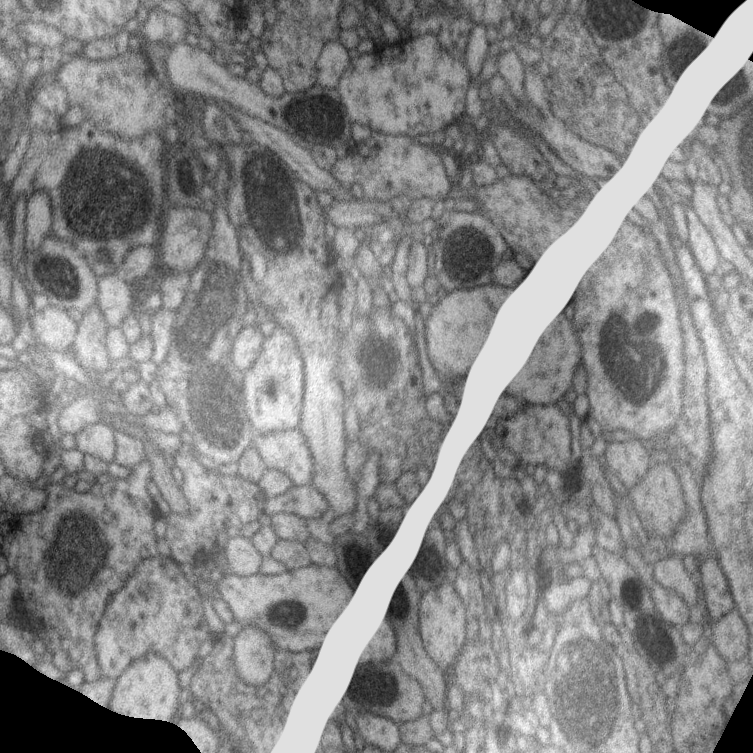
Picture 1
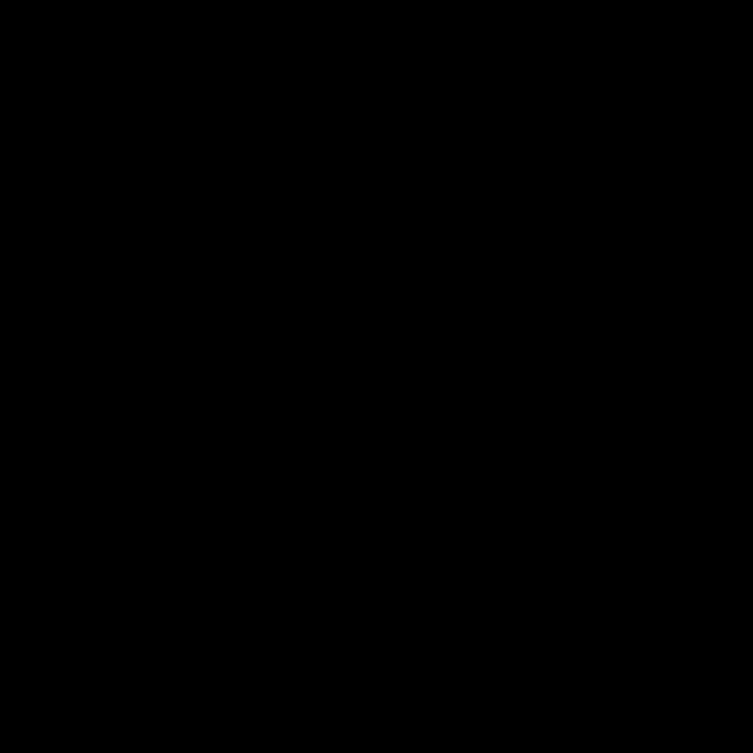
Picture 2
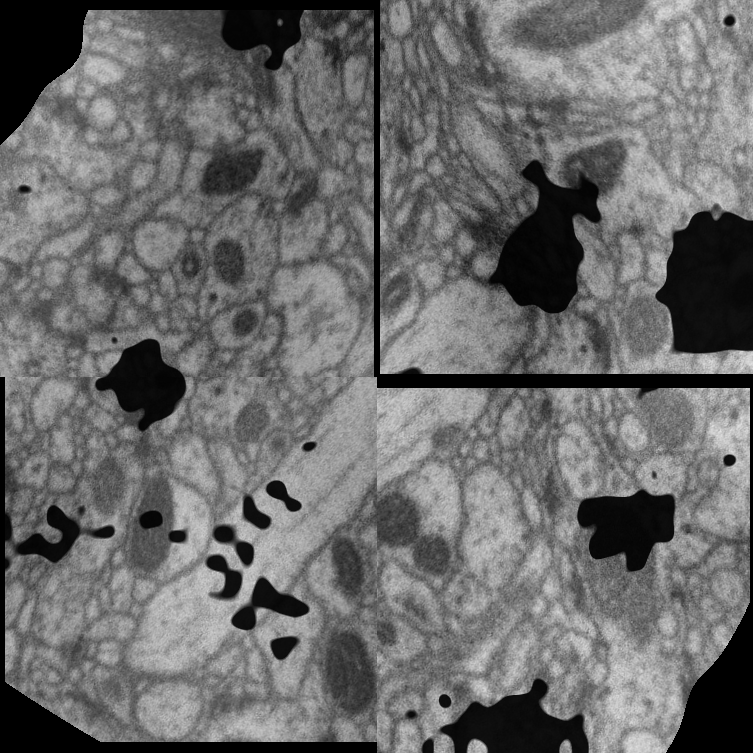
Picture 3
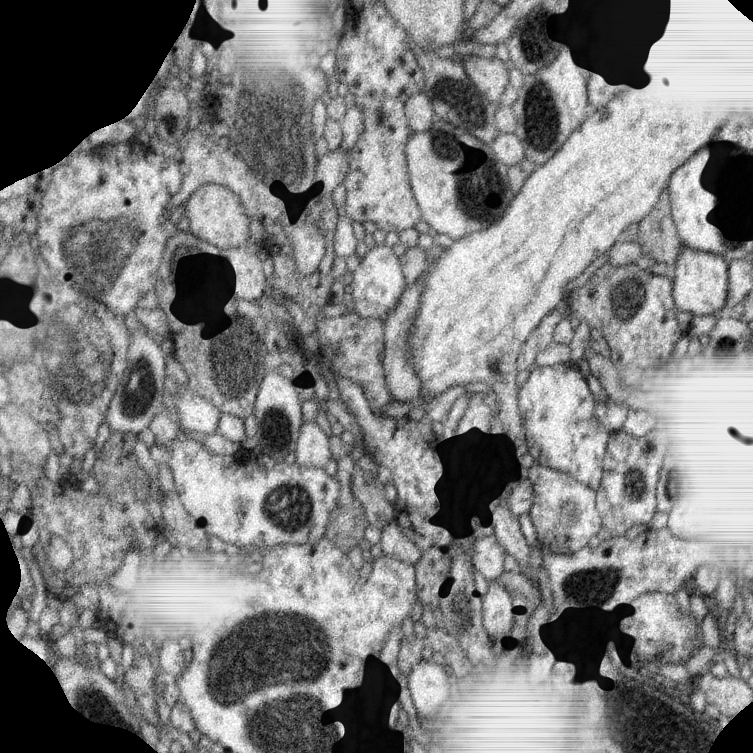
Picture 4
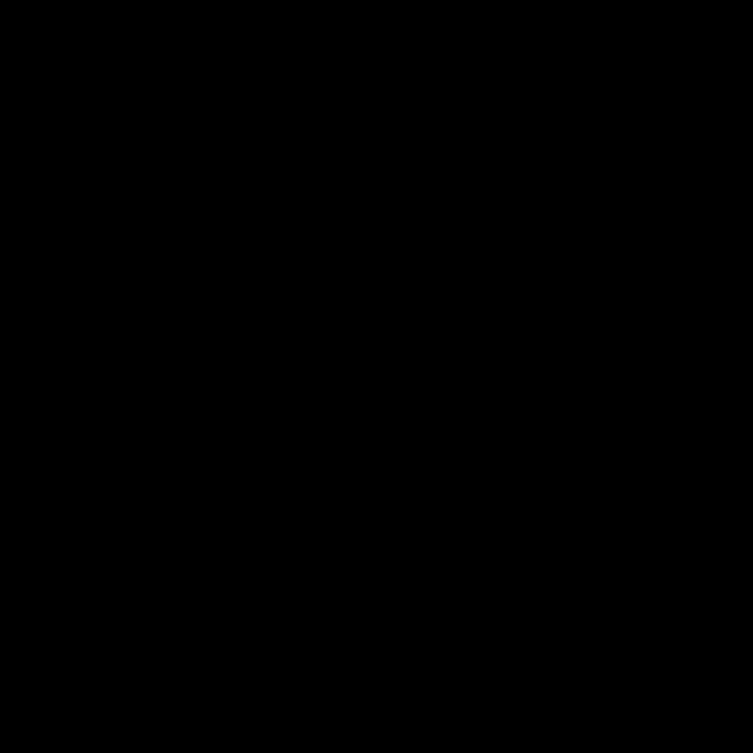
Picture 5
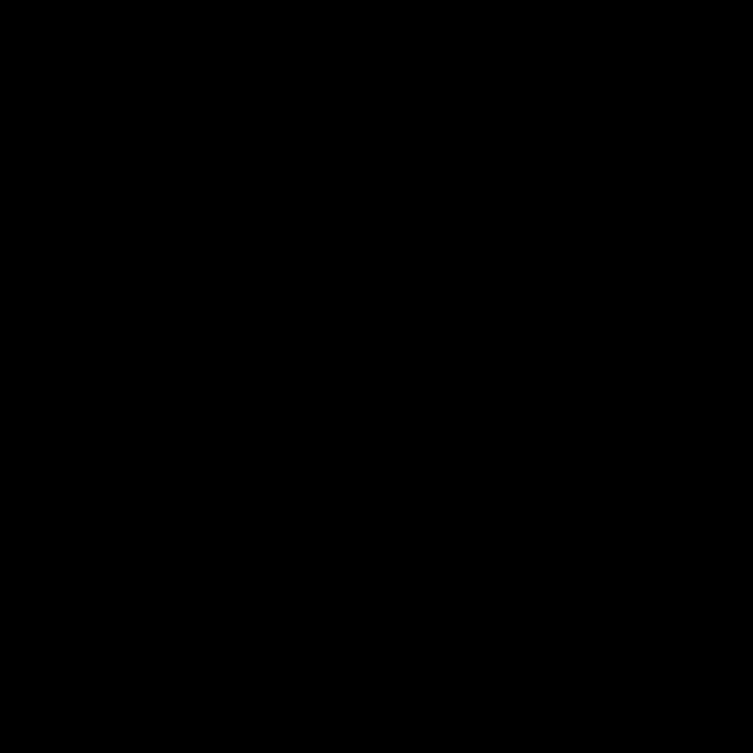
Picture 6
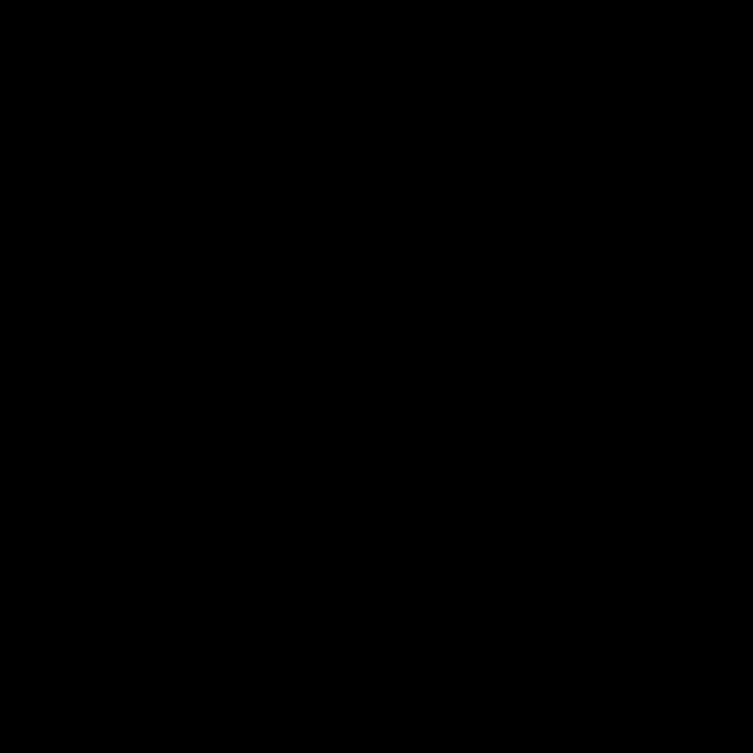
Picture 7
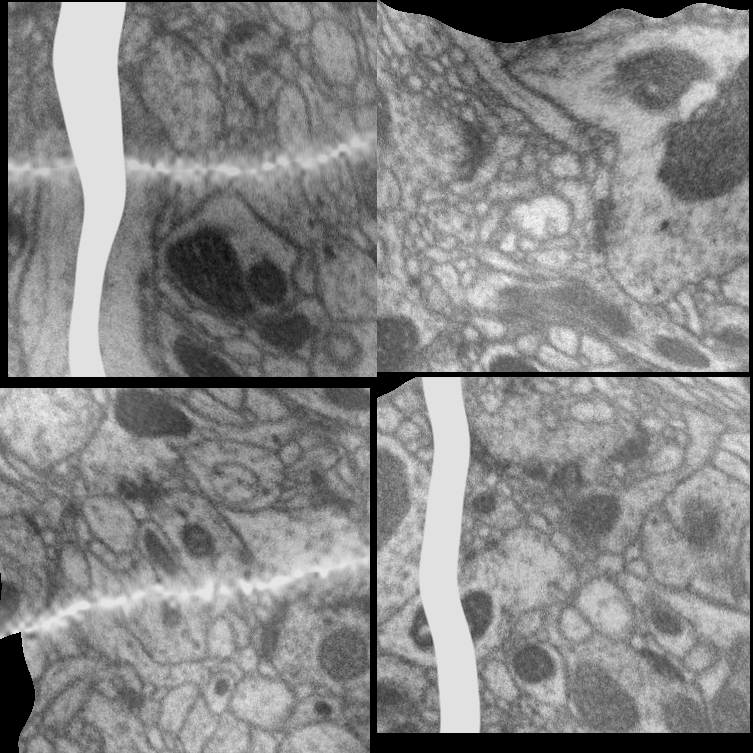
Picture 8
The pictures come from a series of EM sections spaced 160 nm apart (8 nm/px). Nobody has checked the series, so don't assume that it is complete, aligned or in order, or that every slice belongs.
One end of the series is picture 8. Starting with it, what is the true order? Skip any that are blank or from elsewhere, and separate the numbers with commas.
8, 4, 3, 1

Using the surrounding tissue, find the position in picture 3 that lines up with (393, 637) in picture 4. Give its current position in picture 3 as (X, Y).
(420, 45)

